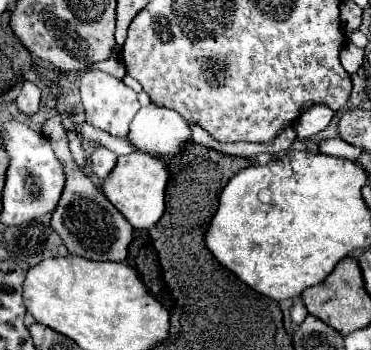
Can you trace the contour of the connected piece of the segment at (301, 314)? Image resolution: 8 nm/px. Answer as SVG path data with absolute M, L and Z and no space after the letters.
M297 298L295 304L293 304L293 308L291 308L291 318L293 318L293 322L295 322L295 324L303 324L303 320L305 320L307 316L309 316L307 308L305 308L303 302Z

